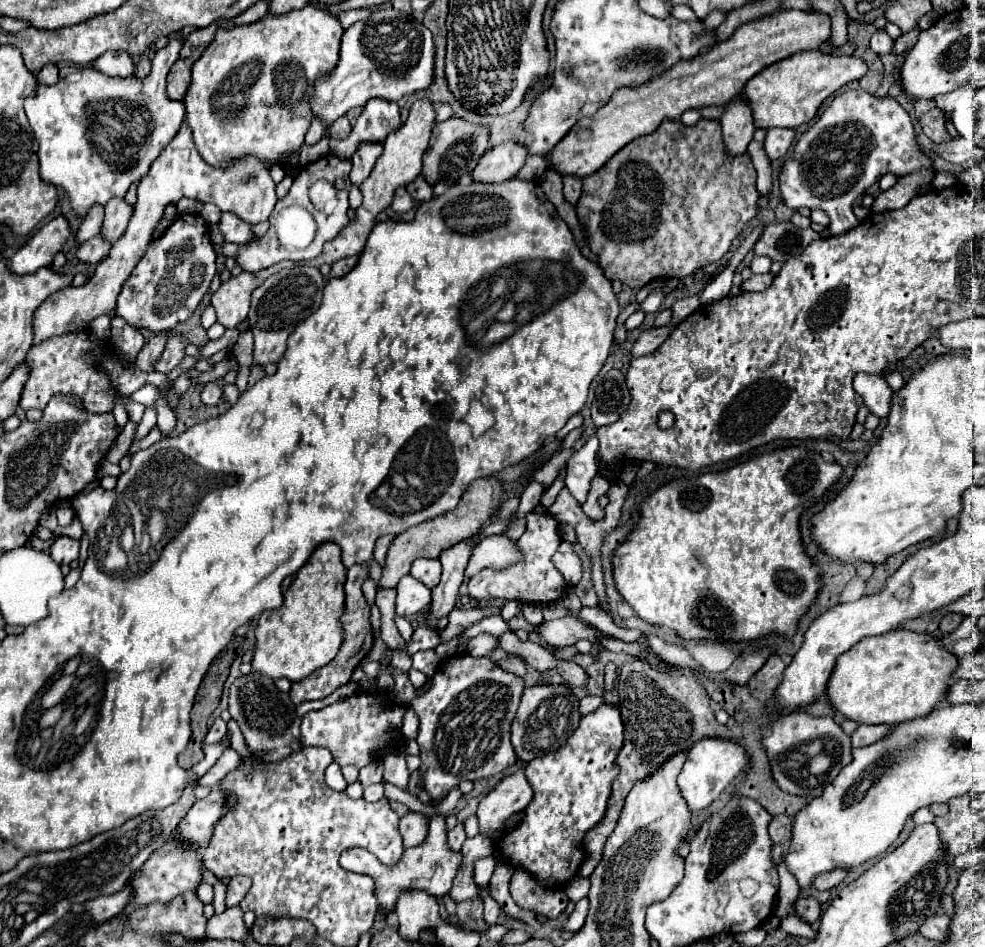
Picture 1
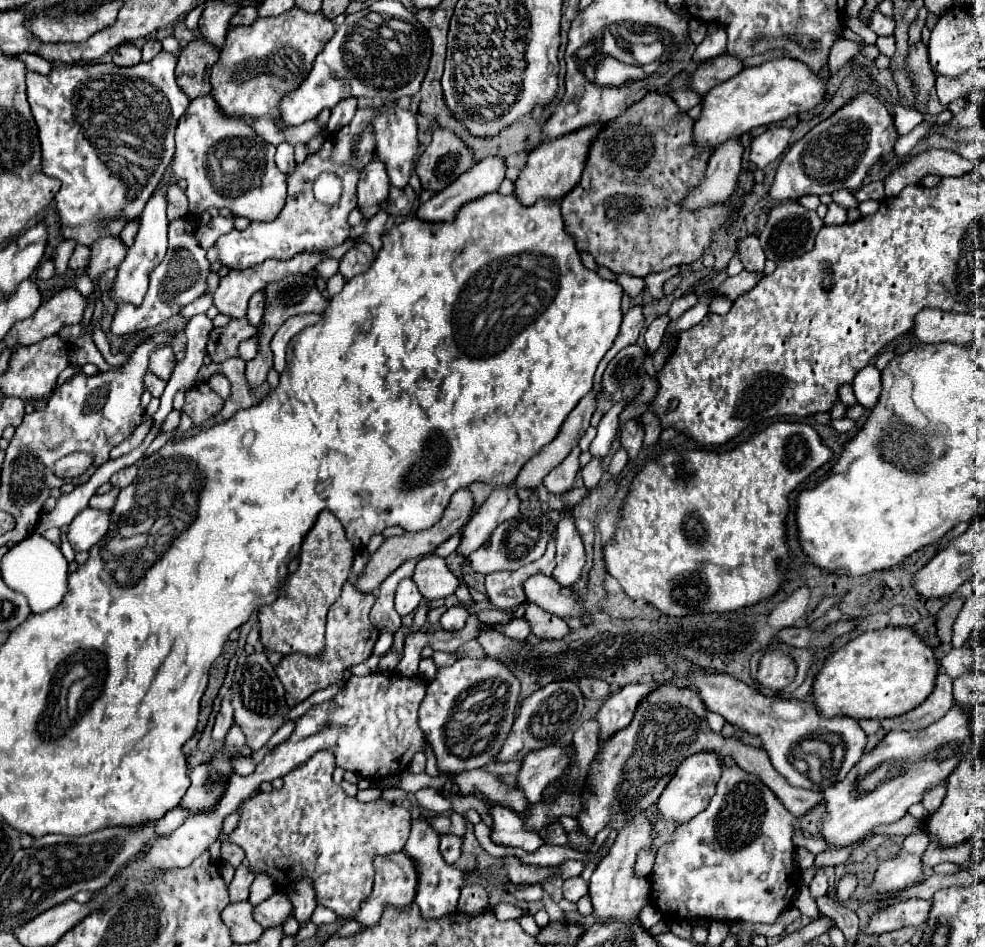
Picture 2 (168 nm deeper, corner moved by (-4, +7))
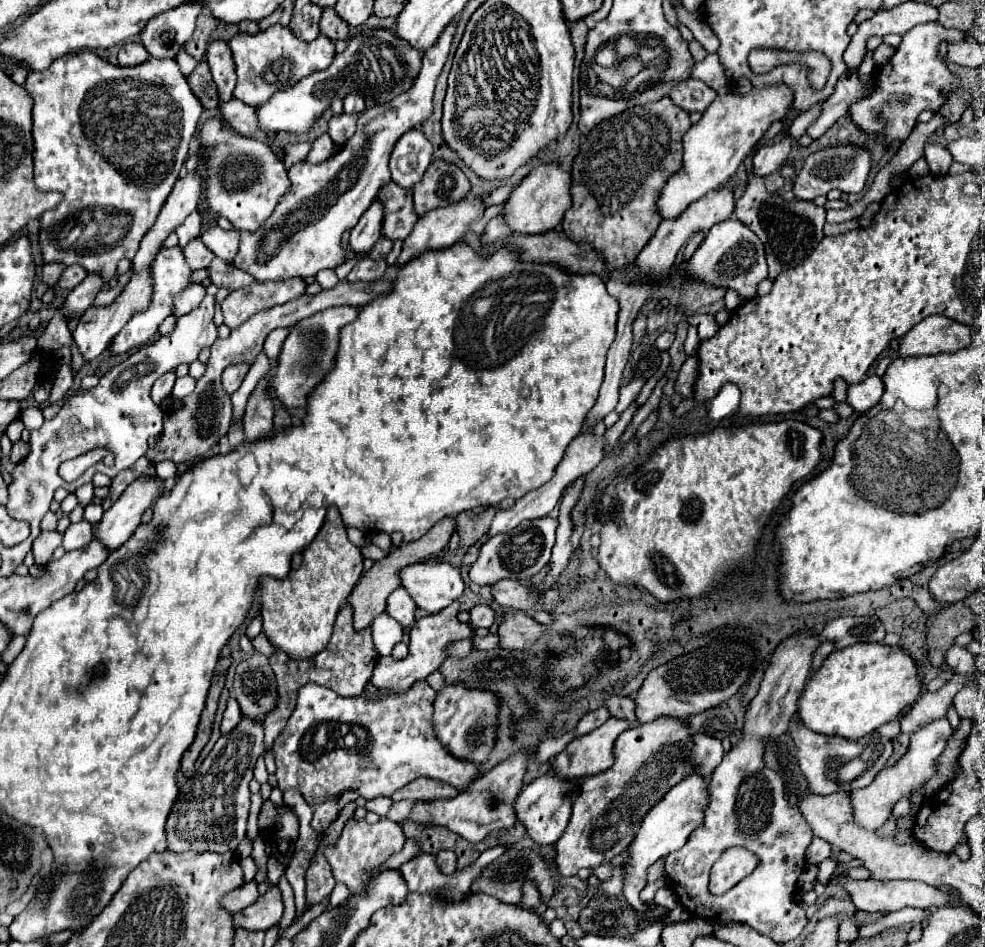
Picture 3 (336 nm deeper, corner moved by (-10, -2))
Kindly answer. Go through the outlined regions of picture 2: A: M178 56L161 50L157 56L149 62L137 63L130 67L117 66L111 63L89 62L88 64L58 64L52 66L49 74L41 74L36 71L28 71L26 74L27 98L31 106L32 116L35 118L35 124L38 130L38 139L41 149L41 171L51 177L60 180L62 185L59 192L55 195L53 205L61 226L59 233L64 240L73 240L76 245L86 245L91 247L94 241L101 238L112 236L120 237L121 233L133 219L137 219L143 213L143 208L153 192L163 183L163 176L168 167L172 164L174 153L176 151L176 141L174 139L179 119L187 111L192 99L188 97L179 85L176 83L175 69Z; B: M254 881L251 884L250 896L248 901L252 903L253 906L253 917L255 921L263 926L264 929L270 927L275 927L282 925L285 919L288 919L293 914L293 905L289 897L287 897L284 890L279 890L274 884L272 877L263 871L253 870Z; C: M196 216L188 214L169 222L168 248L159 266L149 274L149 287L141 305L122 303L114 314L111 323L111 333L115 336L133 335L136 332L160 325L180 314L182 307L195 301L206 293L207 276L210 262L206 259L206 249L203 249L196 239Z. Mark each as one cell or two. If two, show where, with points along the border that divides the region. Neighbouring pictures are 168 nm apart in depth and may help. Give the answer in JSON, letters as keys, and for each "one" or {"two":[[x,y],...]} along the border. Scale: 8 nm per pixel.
{"A":"one","B":{"two":[[280,890],[270,894],[253,906]]},"C":"one"}

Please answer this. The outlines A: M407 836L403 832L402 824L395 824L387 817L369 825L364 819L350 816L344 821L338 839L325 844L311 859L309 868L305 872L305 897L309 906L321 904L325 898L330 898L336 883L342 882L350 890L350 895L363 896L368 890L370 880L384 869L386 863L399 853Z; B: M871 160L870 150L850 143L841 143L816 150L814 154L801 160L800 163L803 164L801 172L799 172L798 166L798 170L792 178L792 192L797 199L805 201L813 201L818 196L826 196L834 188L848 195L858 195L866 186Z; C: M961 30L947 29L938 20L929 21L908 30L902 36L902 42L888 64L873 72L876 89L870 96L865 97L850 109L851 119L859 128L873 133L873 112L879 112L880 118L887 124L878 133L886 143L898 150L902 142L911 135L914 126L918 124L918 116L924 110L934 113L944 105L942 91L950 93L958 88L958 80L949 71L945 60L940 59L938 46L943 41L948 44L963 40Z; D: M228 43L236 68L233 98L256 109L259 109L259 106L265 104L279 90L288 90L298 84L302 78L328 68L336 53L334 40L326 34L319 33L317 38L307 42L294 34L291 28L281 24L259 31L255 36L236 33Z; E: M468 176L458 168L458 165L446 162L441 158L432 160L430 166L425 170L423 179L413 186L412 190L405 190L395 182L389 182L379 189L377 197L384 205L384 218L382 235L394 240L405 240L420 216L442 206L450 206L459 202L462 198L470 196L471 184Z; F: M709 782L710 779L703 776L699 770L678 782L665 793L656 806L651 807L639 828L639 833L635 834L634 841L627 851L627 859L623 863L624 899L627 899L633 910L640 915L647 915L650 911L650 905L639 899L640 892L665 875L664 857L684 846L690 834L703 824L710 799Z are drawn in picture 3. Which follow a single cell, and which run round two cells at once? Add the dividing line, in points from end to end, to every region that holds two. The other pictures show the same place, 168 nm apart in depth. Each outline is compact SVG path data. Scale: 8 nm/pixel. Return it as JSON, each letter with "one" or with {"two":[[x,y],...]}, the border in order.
{"A":{"two":[[320,851],[330,866],[331,876],[336,882]]},"B":"one","C":"one","D":"one","E":{"two":[[412,190],[414,211],[419,216]]},"F":{"two":[[663,858],[659,857],[645,871],[645,883],[647,885]]}}

